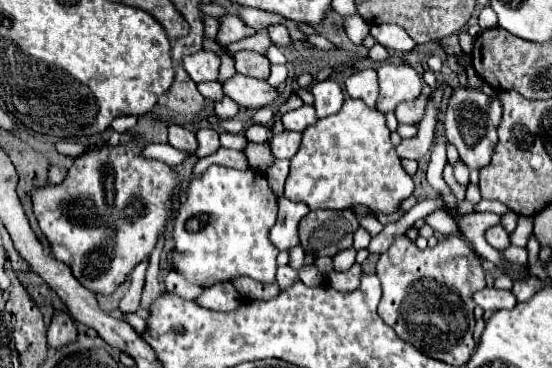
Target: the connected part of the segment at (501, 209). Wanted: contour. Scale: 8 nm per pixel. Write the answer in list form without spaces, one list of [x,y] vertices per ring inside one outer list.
[[[482,199],[475,205],[476,212],[493,212],[499,216],[502,216],[509,212],[509,208],[499,201],[491,201]]]

